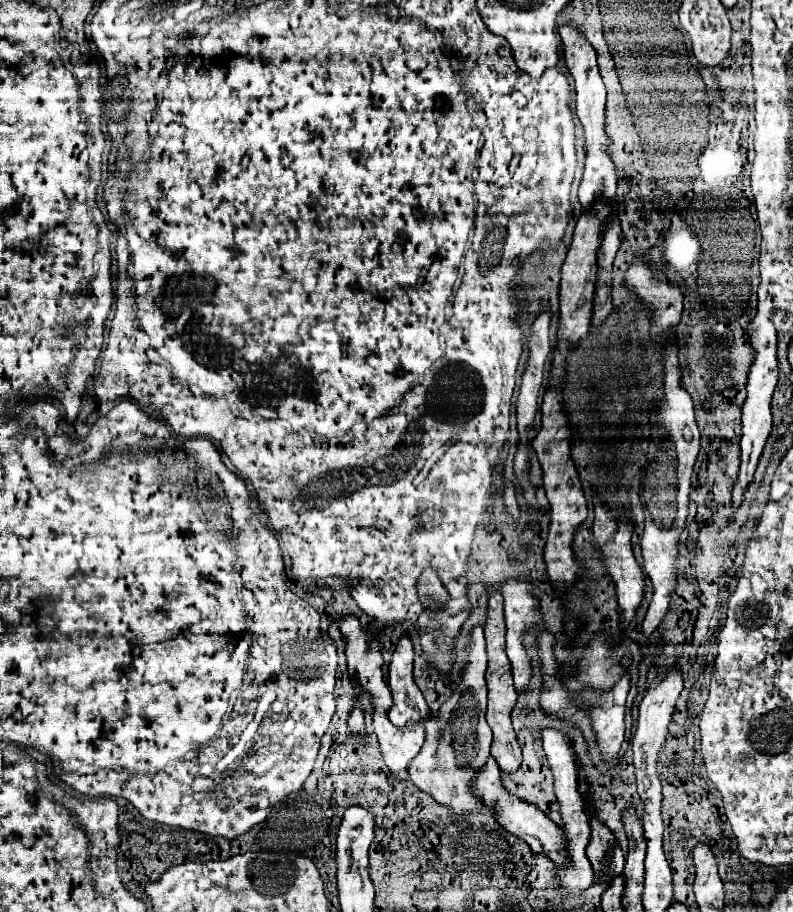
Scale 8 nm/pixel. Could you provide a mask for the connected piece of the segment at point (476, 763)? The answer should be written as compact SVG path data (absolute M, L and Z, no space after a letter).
M475 625L471 631L471 645L465 647L467 659L463 665L461 681L453 687L451 697L439 707L437 713L433 713L429 719L425 719L425 743L419 755L409 765L409 781L415 783L421 791L433 795L433 799L445 807L451 807L457 815L467 815L479 807L483 807L481 799L473 795L473 779L477 773L487 765L487 759L491 757L491 727L485 721L485 709L487 709L487 687L485 687L485 669L487 669L487 655L485 655L485 637L483 637L483 625Z

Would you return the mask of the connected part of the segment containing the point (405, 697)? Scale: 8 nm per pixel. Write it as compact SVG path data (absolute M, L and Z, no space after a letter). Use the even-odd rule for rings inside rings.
M407 635L401 637L389 665L389 687L393 693L393 707L389 719L395 725L407 725L431 715L419 687L413 681L413 643Z

